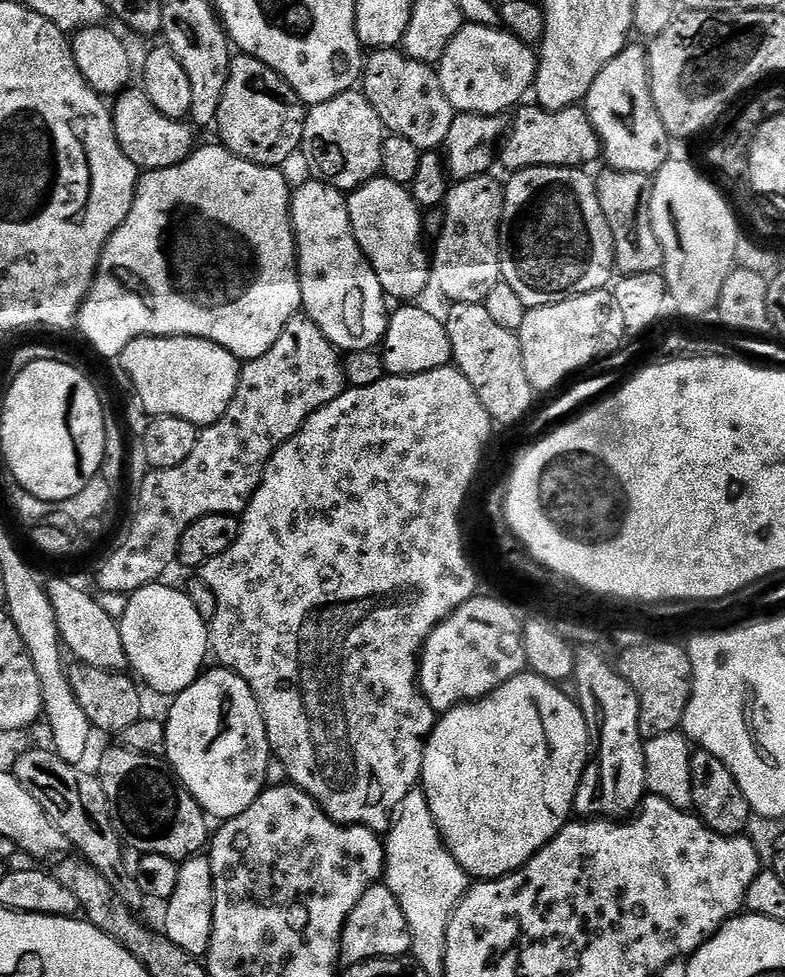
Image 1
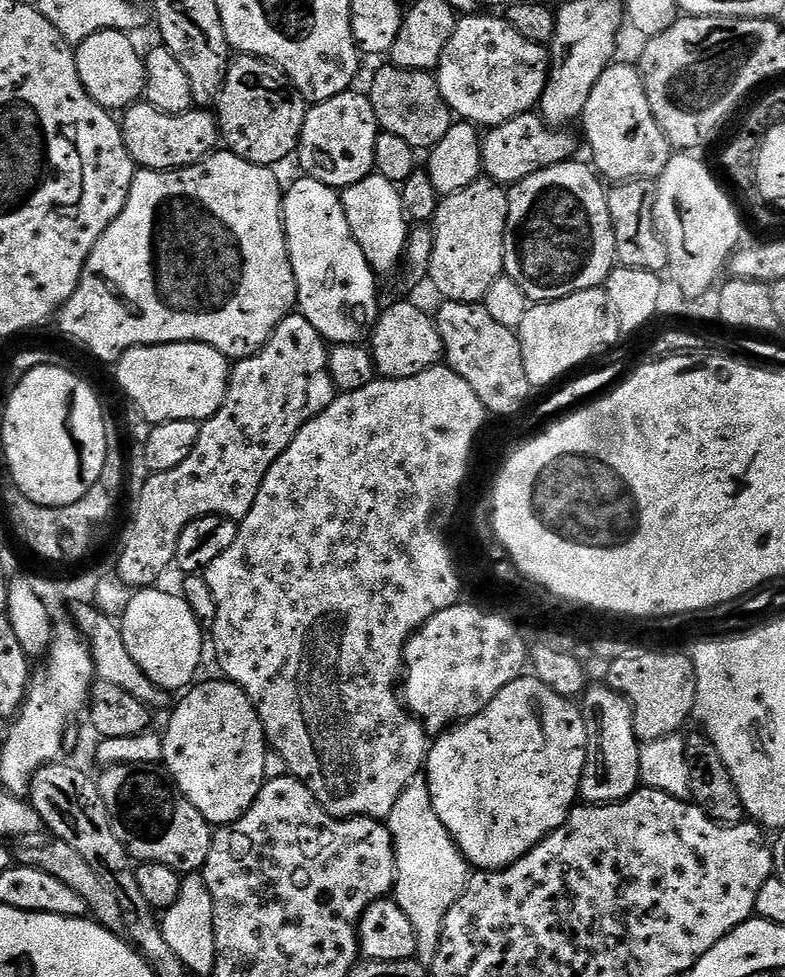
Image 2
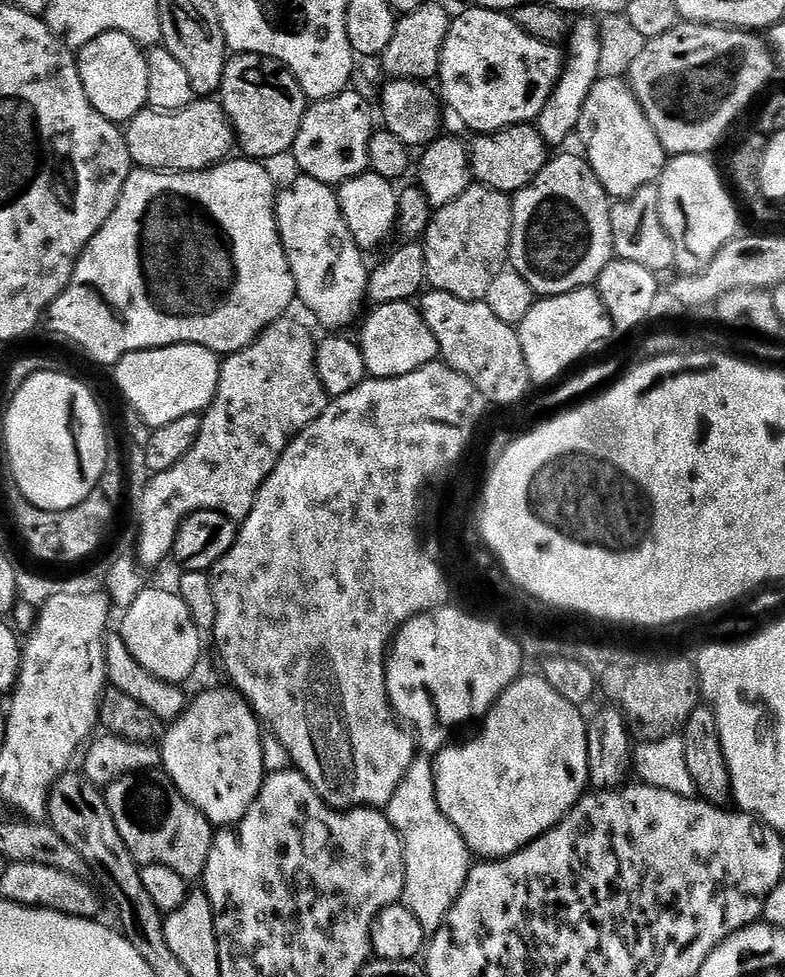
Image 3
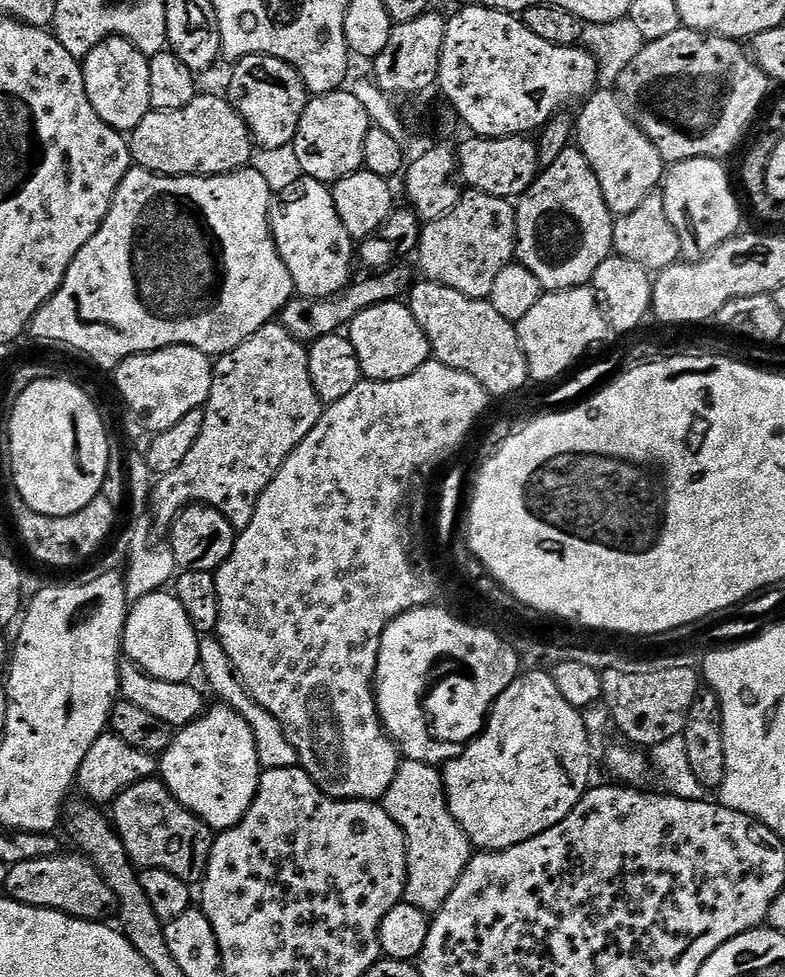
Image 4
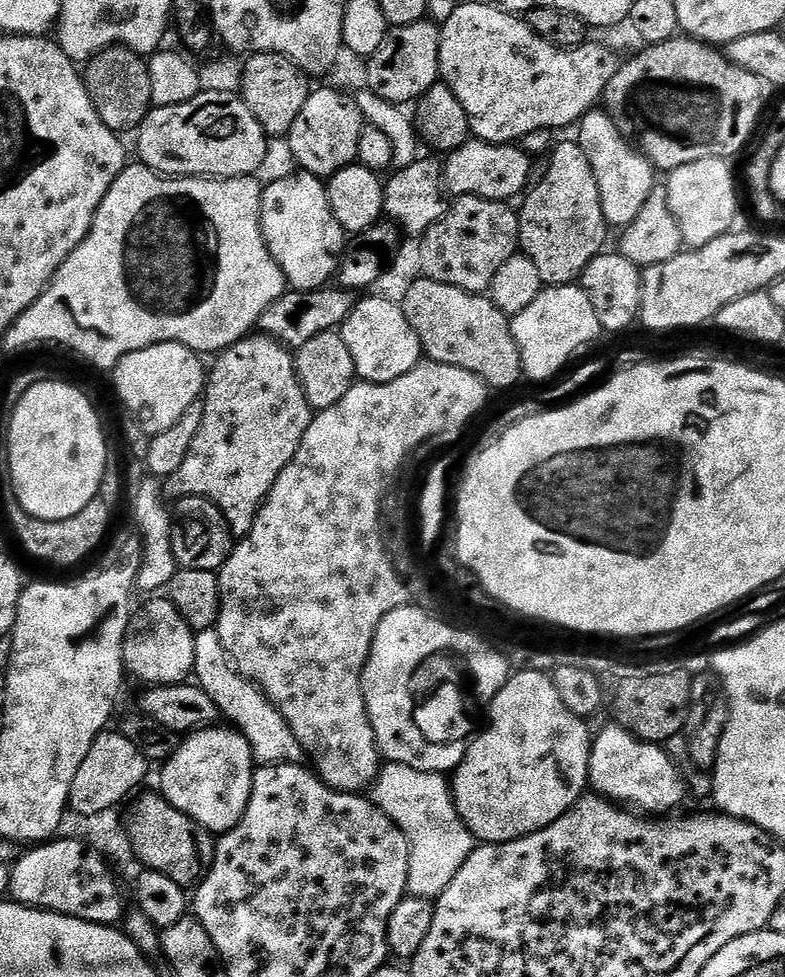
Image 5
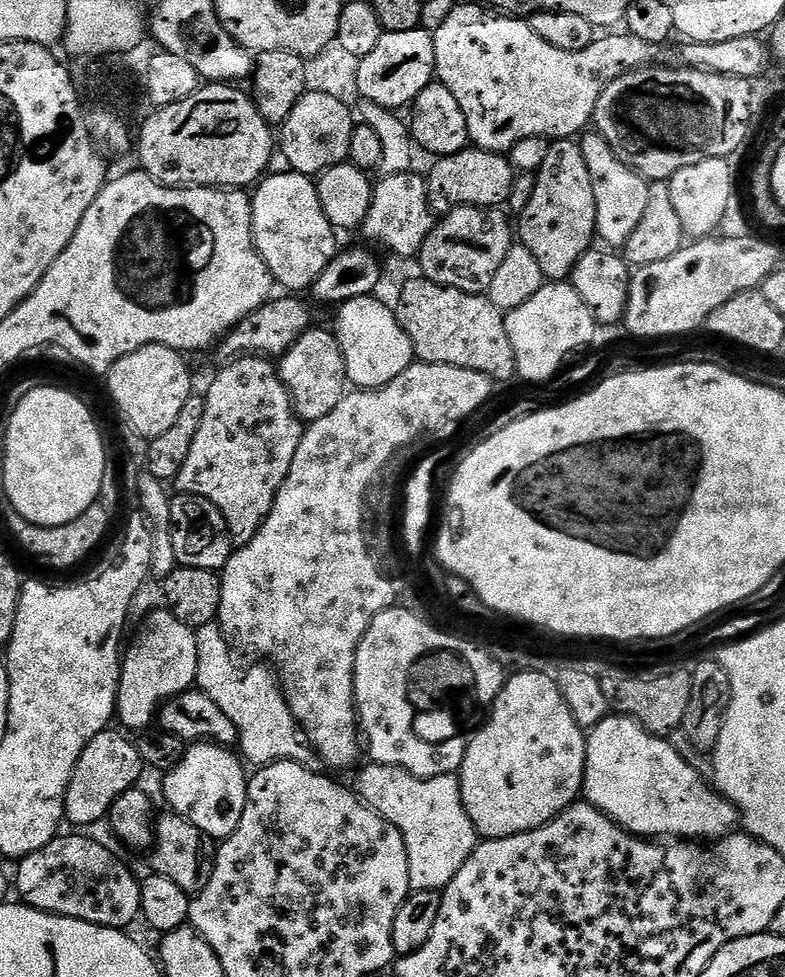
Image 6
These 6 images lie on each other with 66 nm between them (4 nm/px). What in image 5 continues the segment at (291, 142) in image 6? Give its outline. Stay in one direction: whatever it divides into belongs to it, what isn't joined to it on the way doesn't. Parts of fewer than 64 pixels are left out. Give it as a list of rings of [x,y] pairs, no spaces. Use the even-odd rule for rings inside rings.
[[[332,86],[309,91],[306,98],[306,106],[302,106],[302,114],[294,118],[294,126],[288,131],[286,143],[292,151],[294,159],[300,163],[299,167],[305,172],[321,178],[332,176],[338,170],[348,168],[357,163],[358,138],[362,138],[362,130],[366,126],[363,114],[358,110],[355,99]]]

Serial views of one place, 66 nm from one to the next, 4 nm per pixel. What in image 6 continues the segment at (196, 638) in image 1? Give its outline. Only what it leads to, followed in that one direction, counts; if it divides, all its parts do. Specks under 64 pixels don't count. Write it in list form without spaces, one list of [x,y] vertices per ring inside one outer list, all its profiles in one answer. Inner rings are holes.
[[[167,610],[152,612],[144,620],[140,633],[132,640],[132,645],[127,645],[122,656],[120,666],[120,681],[116,695],[116,716],[125,724],[125,729],[133,728],[136,734],[143,733],[153,727],[157,719],[161,704],[178,694],[189,691],[196,683],[198,674],[198,642],[193,629],[188,628],[174,614]]]

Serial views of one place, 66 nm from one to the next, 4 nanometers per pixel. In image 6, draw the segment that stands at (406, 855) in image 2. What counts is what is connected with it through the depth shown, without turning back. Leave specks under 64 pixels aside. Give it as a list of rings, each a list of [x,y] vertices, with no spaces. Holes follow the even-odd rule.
[[[371,762],[365,765],[364,769],[361,767],[355,773],[355,791],[368,807],[386,818],[386,822],[393,824],[402,834],[410,862],[411,891],[440,892],[454,878],[454,874],[462,870],[466,858],[470,858],[478,843],[476,828],[470,822],[462,802],[459,779],[450,775],[423,780],[404,768]]]

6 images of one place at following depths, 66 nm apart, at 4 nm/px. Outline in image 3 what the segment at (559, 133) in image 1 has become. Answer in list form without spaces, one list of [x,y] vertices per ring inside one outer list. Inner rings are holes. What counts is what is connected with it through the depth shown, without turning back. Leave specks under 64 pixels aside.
[[[535,123],[515,124],[497,132],[485,132],[471,137],[468,167],[475,183],[485,184],[499,192],[515,194],[525,188],[548,164],[550,145],[544,141]]]

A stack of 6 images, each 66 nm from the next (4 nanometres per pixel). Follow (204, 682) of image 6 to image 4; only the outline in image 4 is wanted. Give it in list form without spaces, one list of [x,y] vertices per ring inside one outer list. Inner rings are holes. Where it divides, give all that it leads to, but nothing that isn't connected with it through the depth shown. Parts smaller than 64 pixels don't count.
[[[205,635],[200,641],[198,672],[201,677],[204,675],[208,679],[208,684],[219,703],[227,704],[229,708],[242,714],[242,718],[246,718],[246,726],[250,726],[254,734],[254,746],[258,750],[261,769],[297,767],[296,751],[294,746],[290,746],[286,734],[282,734],[282,726],[278,726],[274,714],[262,710],[262,706],[258,706],[258,702],[254,702],[252,695],[245,690],[243,682],[236,677],[236,672],[232,669],[230,658],[226,658],[226,650],[222,650],[220,641],[215,635]]]

